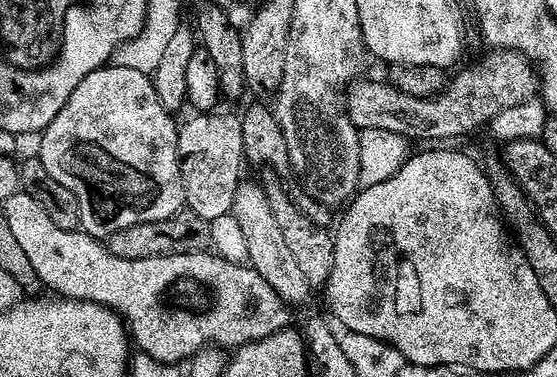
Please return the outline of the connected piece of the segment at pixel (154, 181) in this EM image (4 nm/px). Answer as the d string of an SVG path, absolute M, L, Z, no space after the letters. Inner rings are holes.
M117 65L98 67L72 89L72 97L68 97L64 109L60 109L41 132L42 144L36 155L42 160L44 169L48 169L48 173L52 173L52 177L76 197L80 227L87 235L105 237L120 229L128 229L128 225L160 221L183 210L186 193L177 153L179 128L174 119L175 116L160 105L154 80L145 71Z

